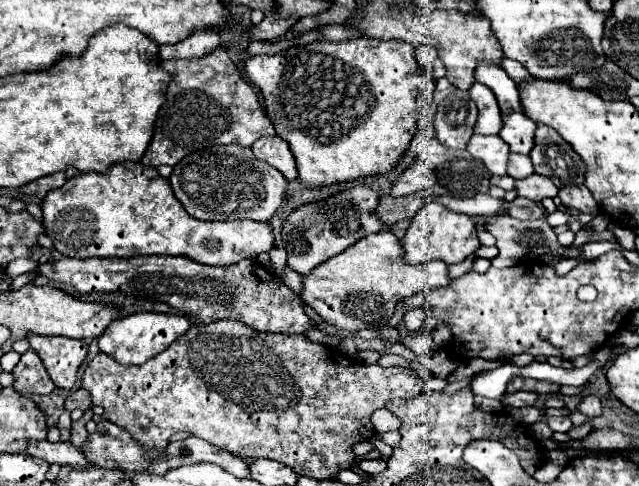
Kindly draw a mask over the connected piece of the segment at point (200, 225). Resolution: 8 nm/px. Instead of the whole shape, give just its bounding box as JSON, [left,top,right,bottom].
[42,162,274,266]

